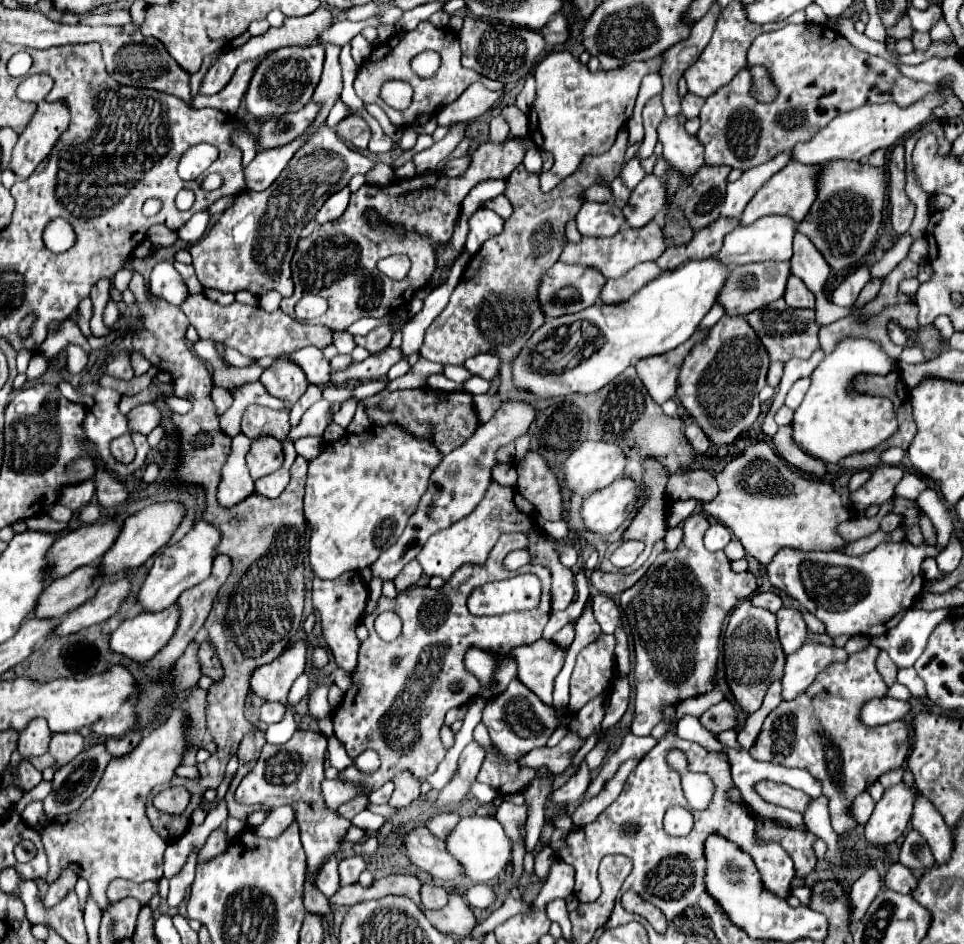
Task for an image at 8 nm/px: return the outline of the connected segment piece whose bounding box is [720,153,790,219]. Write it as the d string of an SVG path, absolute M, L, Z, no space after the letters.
M780 153L778 157L744 171L738 181L728 183L724 203L720 209L720 217L738 219L742 215L742 209L748 205L750 197L754 197L754 193L760 189L760 185L764 185L766 179L770 179L774 173L778 173L778 169L786 167L788 161L790 161L790 157L786 157L786 153Z

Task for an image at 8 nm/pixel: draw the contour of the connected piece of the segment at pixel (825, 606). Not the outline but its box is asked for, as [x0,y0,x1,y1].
[768,541,938,637]

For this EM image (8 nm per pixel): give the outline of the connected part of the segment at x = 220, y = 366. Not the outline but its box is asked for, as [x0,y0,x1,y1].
[212,359,264,391]

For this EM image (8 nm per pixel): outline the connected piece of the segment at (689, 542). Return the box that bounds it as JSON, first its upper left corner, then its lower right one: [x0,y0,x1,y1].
[620,515,758,735]

